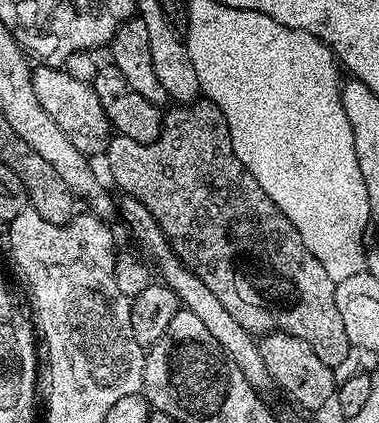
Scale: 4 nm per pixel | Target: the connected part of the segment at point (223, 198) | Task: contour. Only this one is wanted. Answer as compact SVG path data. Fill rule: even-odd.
M198 98L196 103L177 105L174 111L166 110L161 121L161 132L155 141L140 143L131 137L114 134L105 150L104 162L109 162L113 179L122 187L126 196L133 196L150 210L159 229L166 235L174 253L203 281L219 302L235 317L235 321L254 337L271 331L291 333L307 341L315 349L315 357L323 365L337 369L351 354L347 332L335 306L336 282L315 261L315 253L303 245L303 237L291 221L263 193L259 181L235 157L223 109L210 99Z

